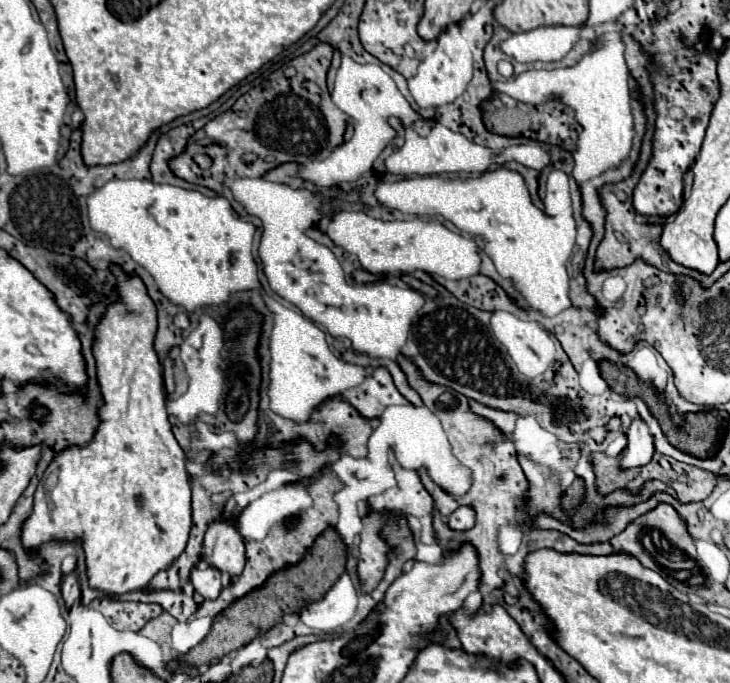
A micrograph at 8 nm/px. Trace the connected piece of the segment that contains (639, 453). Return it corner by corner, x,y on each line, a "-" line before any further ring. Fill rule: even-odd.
631,424
627,430
627,454
621,460
621,468
631,468
631,466
643,466
651,460
655,452
655,440
649,432
647,424

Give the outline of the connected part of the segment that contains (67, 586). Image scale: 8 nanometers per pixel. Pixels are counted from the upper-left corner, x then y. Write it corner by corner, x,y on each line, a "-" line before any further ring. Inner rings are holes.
71,572
69,576
65,576
63,584
61,584
61,592
63,592
63,600
67,606
71,606
75,600
79,600
81,596
81,586
77,580
77,572

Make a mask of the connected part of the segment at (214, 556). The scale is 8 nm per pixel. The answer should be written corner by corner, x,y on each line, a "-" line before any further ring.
215,520
209,524
203,540
205,560
229,576
239,576
245,566
243,536
227,524
227,520

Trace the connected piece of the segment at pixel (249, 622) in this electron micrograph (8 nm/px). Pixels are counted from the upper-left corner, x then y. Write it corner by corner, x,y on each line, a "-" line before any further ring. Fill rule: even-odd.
329,526
321,536
317,536
315,544
305,552
303,560
299,560
297,564
289,564
279,572
273,572
261,588
247,592
247,596
235,600
229,608
217,614
207,638
199,646
195,646
189,658
185,660
191,666
199,666
213,658
221,658
227,652
239,650
241,646
257,638
261,632
279,624
283,620
283,612
299,612
309,602
319,600
345,572
345,564
347,564
347,546
343,544
339,532

